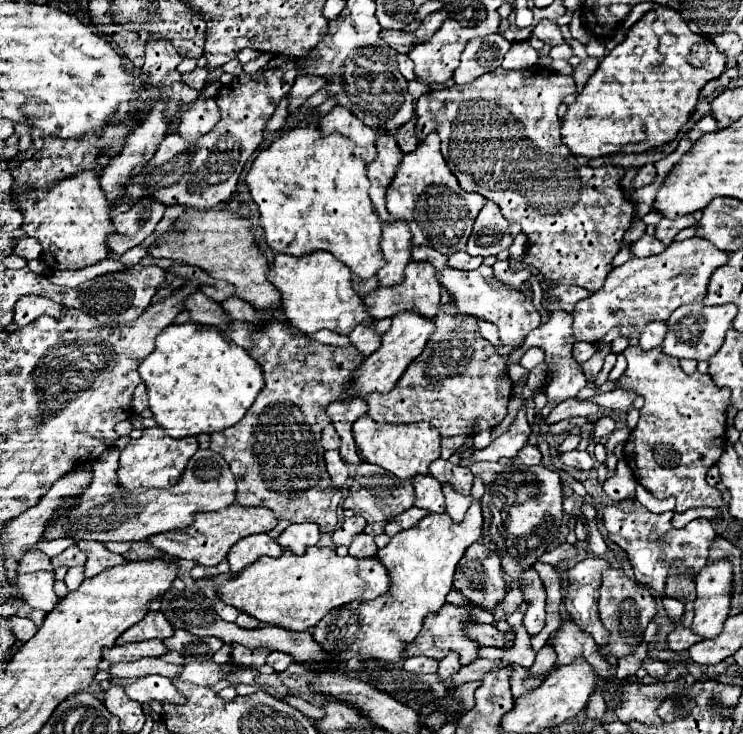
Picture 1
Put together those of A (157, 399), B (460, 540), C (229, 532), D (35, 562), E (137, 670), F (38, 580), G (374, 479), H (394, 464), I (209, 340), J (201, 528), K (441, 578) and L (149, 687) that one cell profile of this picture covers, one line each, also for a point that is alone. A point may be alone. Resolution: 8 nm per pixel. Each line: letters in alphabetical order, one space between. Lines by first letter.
A I
B K
C J
D
E
F
G
H
L

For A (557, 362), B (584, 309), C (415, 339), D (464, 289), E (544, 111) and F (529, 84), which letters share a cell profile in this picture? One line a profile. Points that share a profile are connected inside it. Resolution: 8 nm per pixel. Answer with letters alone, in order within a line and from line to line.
A
B
C
D
E F

